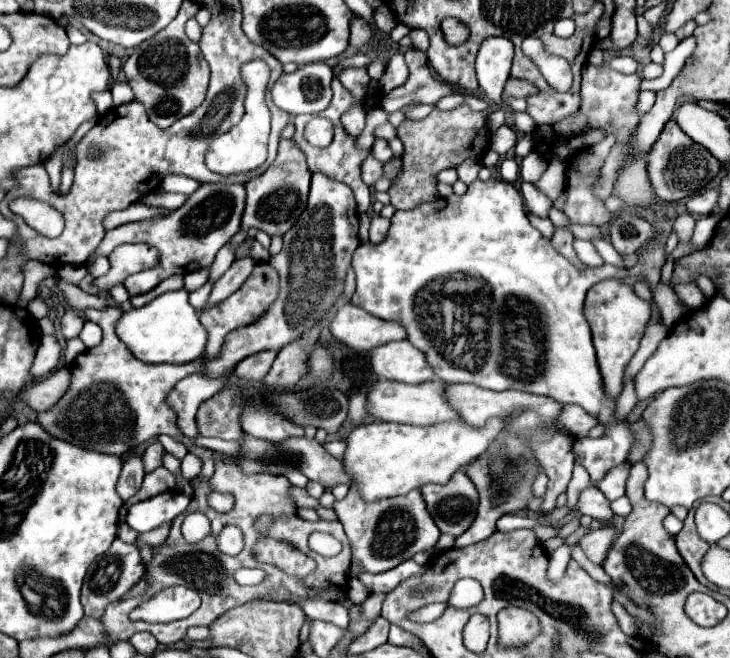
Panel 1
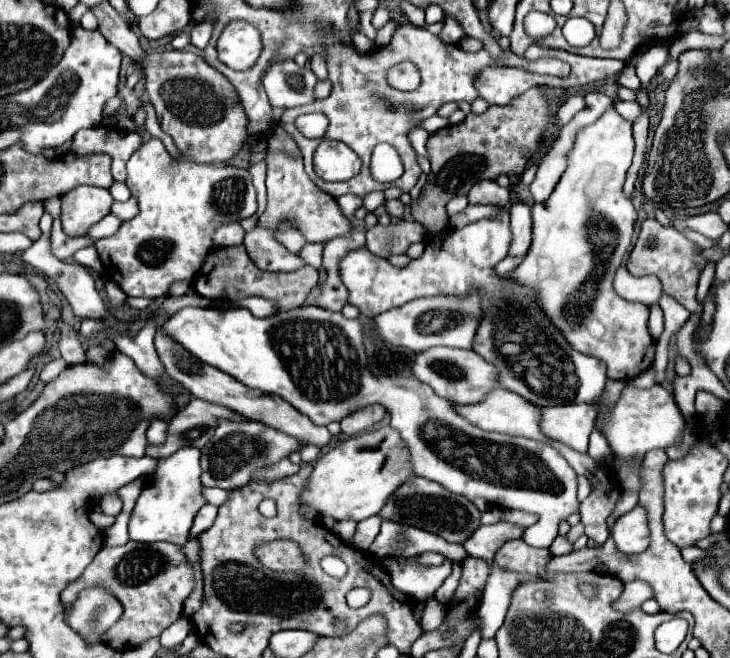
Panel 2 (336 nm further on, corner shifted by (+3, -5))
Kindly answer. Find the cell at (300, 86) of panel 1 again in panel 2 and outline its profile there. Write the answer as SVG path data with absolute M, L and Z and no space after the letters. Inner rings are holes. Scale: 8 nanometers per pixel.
M285 60L267 68L263 84L273 108L297 108L315 100L313 90L317 76L311 70L297 66L293 60Z

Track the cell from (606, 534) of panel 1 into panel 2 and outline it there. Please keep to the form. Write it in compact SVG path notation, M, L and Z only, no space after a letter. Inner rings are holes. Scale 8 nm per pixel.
M635 506L631 512L623 514L615 520L611 526L611 538L615 540L615 546L623 554L639 554L649 546L649 530L647 530L647 518L645 508Z

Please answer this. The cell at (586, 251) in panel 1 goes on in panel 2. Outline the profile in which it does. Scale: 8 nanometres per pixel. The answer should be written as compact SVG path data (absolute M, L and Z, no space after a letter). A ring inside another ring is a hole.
M621 264L617 268L617 274L613 278L615 292L631 302L643 302L643 304L655 304L661 296L661 282L655 276L633 276L629 270Z

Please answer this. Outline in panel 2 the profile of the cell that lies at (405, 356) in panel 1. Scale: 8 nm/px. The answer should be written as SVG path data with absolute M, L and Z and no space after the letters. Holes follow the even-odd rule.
M429 348L419 354L415 354L415 360L411 364L411 372L415 378L425 382L435 390L437 396L459 402L459 404L473 404L479 402L487 392L497 388L497 370L493 364L485 362L479 354L473 350L459 350L459 348Z

